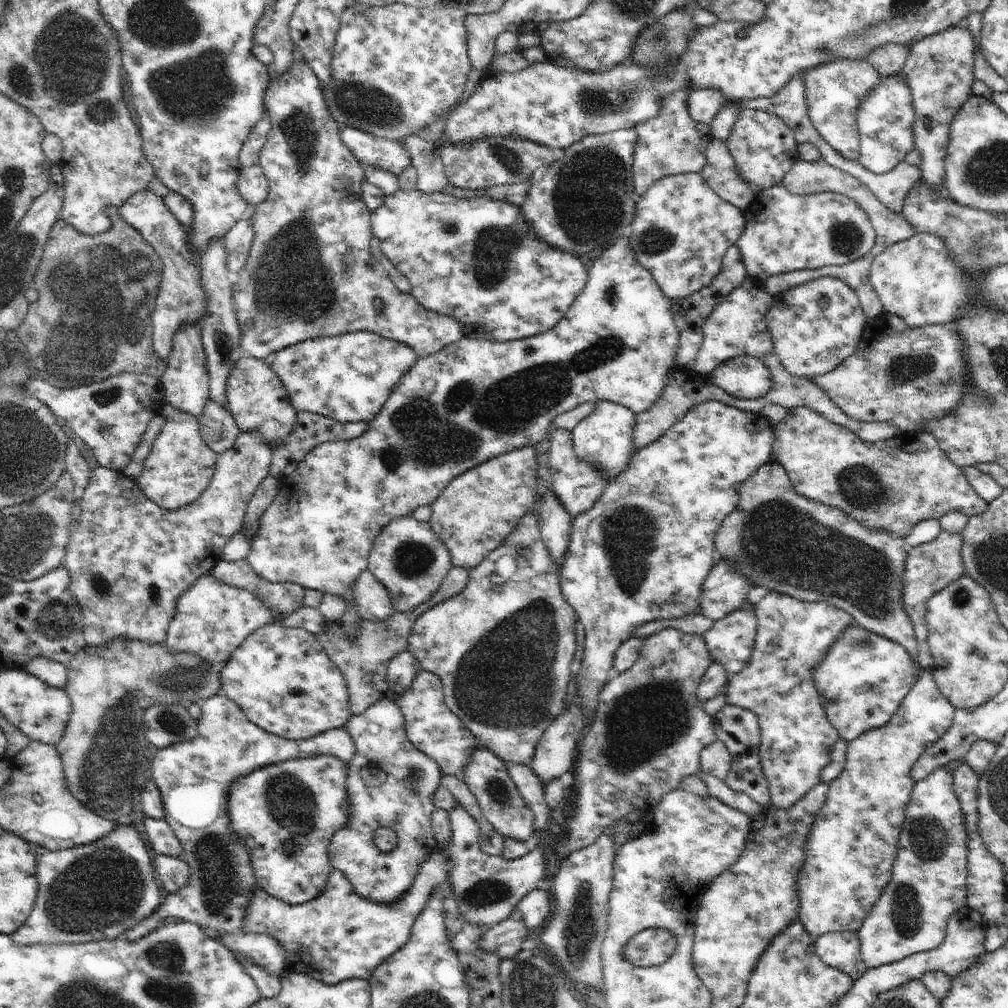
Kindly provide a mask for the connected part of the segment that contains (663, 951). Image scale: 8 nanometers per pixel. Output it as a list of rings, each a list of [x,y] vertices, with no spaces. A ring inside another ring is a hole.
[[[647,928],[635,934],[625,946],[625,957],[639,967],[663,965],[675,952],[677,938],[665,928]]]

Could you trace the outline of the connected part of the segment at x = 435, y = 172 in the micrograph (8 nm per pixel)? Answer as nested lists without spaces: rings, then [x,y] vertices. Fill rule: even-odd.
[[[412,135],[405,140],[404,148],[411,156],[417,172],[417,190],[426,194],[442,193],[450,184],[437,143]]]

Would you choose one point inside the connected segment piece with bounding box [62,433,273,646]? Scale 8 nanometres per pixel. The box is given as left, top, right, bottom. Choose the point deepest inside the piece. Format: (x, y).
(129, 559)

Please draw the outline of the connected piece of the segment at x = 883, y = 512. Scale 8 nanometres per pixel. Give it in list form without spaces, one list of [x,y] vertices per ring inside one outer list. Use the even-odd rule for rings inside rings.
[[[798,407],[788,409],[788,416],[784,420],[775,423],[773,426],[774,442],[773,442],[773,456],[782,465],[786,471],[788,478],[791,480],[792,488],[802,496],[818,501],[825,505],[832,505],[833,507],[842,509],[847,515],[854,517],[862,526],[867,526],[871,529],[882,529],[889,532],[892,536],[904,538],[916,524],[926,520],[938,520],[950,511],[960,511],[967,514],[969,517],[982,514],[988,503],[984,500],[968,482],[968,479],[962,472],[961,467],[956,466],[949,458],[942,452],[938,446],[936,437],[932,433],[916,433],[916,434],[898,434],[886,440],[879,440],[873,443],[862,441],[850,428],[840,426],[839,424],[830,422],[825,416],[810,410],[808,407]]]

